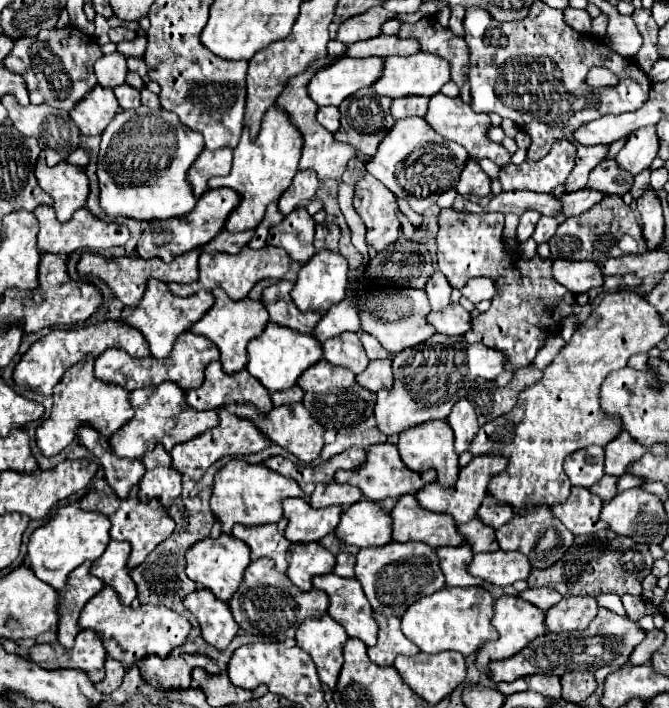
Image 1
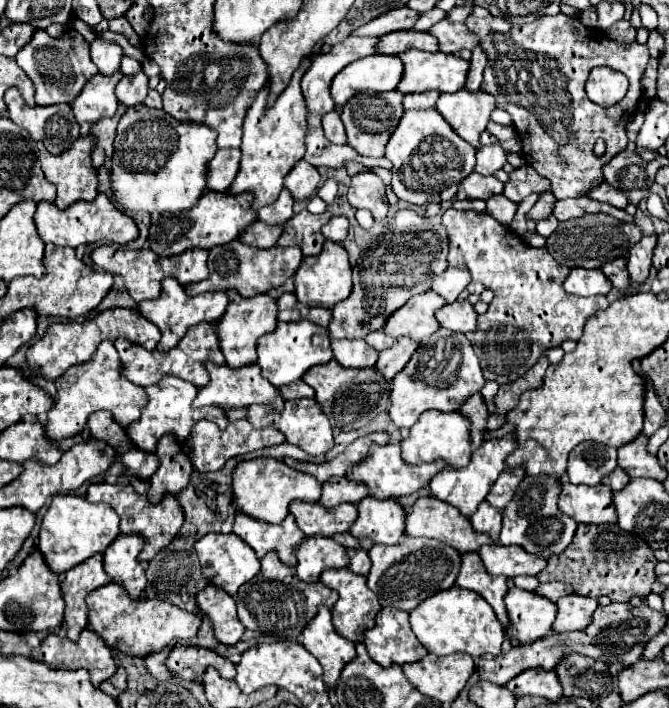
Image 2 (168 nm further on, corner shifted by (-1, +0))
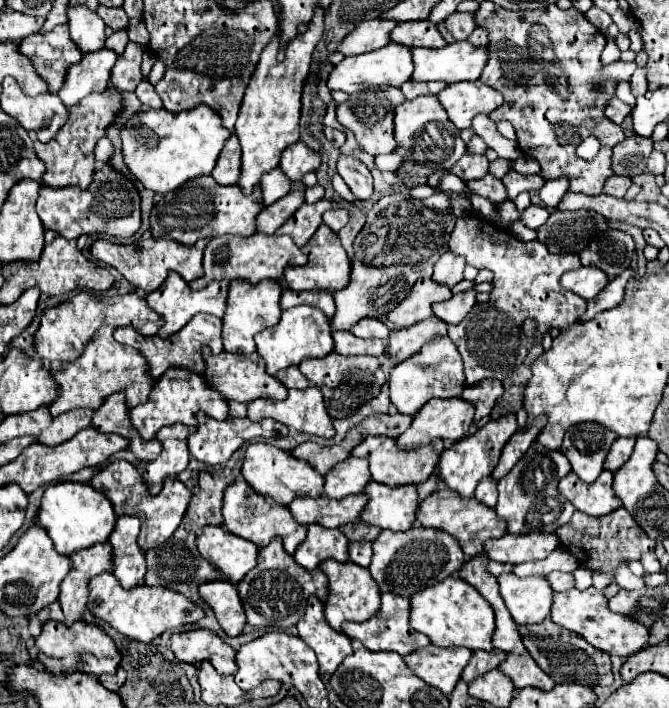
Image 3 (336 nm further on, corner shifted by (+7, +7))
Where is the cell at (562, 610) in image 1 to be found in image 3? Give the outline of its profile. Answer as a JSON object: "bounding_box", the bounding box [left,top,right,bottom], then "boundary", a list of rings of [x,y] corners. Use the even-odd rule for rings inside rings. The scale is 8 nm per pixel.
{"bounding_box":[550,587,648,657],"boundary":[[[590,587],[586,591],[578,591],[578,589],[570,589],[564,593],[554,593],[554,603],[552,603],[552,613],[550,613],[552,621],[576,631],[578,635],[582,635],[590,645],[594,645],[596,649],[602,649],[610,655],[620,655],[620,657],[628,657],[640,649],[646,647],[646,637],[648,637],[648,629],[624,615],[612,613],[606,607],[606,597],[602,595],[602,591]]]}

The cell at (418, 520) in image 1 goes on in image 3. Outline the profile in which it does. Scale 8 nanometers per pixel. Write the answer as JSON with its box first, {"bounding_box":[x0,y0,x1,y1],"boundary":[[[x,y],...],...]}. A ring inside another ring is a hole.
{"bounding_box":[416,487,506,557],"boundary":[[[440,487],[438,491],[434,491],[432,495],[428,495],[418,505],[416,525],[420,525],[420,527],[432,527],[432,529],[440,529],[440,531],[450,533],[454,539],[458,539],[462,551],[468,557],[474,557],[474,555],[482,553],[484,541],[506,535],[506,523],[496,517],[494,509],[484,507],[474,497],[472,499],[462,499],[462,497],[458,497],[454,491],[450,491],[446,487]]]}

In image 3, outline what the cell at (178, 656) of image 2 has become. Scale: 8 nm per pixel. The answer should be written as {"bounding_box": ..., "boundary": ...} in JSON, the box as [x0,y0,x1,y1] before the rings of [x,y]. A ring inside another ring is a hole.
{"bounding_box":[170,629,236,675],"boundary":[[[208,629],[174,633],[170,639],[170,649],[178,661],[198,665],[200,661],[208,659],[218,673],[222,675],[236,673],[236,663],[234,663],[236,651]]]}

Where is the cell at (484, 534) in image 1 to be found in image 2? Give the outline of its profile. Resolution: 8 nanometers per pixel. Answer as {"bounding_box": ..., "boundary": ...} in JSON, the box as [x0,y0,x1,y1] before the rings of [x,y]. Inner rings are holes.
{"bounding_box":[470,502,502,542],"boundary":[[[482,502],[474,512],[474,516],[470,516],[470,522],[476,528],[476,532],[486,532],[494,542],[498,542],[502,524],[502,512],[498,508],[494,508],[488,502]]]}

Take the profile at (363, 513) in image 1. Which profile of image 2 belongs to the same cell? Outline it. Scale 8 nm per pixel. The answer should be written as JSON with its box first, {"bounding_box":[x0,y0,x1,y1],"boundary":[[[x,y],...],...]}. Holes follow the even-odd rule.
{"bounding_box":[350,496,406,544],"boundary":[[[366,496],[358,504],[358,520],[350,528],[354,538],[370,538],[378,544],[398,544],[406,528],[406,510],[398,500]]]}

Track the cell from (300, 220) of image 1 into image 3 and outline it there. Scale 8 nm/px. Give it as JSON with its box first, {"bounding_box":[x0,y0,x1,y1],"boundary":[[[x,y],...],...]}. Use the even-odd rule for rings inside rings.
{"bounding_box":[276,199,332,247],"boundary":[[[320,199],[314,205],[304,203],[276,233],[280,235],[290,235],[292,241],[302,247],[314,233],[316,229],[322,225],[322,213],[328,211],[332,205],[326,199]]]}

